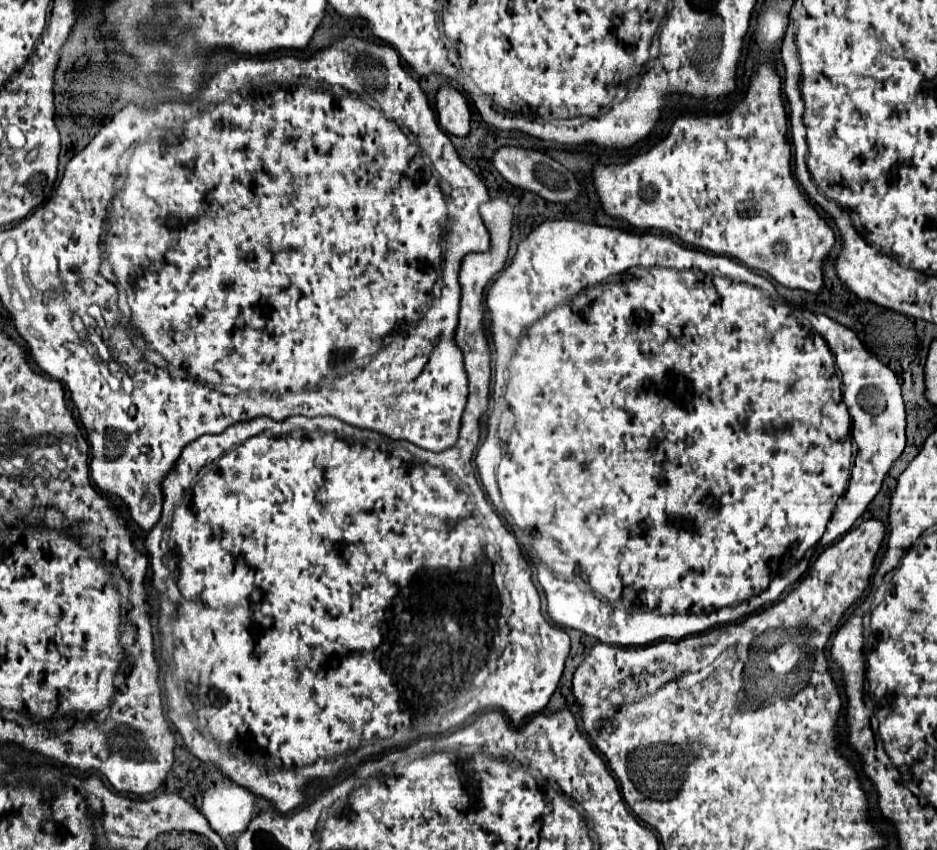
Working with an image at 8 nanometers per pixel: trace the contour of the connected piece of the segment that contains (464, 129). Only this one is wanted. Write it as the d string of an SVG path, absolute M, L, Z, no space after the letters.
M442 87L436 97L436 109L438 109L440 125L448 133L452 133L456 137L468 137L470 111L468 111L466 99L458 91L454 91L450 87Z

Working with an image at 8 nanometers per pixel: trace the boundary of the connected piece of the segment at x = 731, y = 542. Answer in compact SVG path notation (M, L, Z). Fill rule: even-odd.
M547 219L534 228L524 241L520 241L512 263L490 285L486 305L492 317L492 335L496 345L496 372L492 393L493 411L489 413L488 419L495 421L497 431L487 429L486 441L480 445L474 461L480 481L495 510L513 530L517 542L522 539L523 550L531 551L528 555L538 569L537 578L546 595L548 615L554 623L562 627L578 629L586 635L596 637L602 643L620 645L620 647L642 647L660 639L678 641L696 633L704 633L706 629L716 625L734 623L736 619L754 613L762 605L774 603L792 583L801 579L809 568L813 553L810 547L814 547L818 541L820 546L825 547L842 537L844 533L848 533L856 523L856 519L866 511L868 503L880 491L888 469L902 455L906 443L906 435L904 435L906 411L900 393L900 383L894 371L890 371L880 359L876 359L860 343L856 333L850 331L848 327L840 325L838 321L826 315L818 315L818 323L816 323L818 333L816 333L810 321L804 319L798 309L794 309L784 301L766 297L760 289L764 293L776 295L776 289L768 279L728 257L682 247L678 241L664 235L636 233L628 229L616 229L616 227L574 219ZM704 271L748 273L748 277L744 277L744 283L748 285L736 283L740 281L740 277L728 279ZM836 365L842 371L842 391L840 391L840 379L836 375L838 373ZM848 411L854 423L854 441L858 445L849 483L852 439L850 439ZM836 457L842 457L842 461L836 463Z

